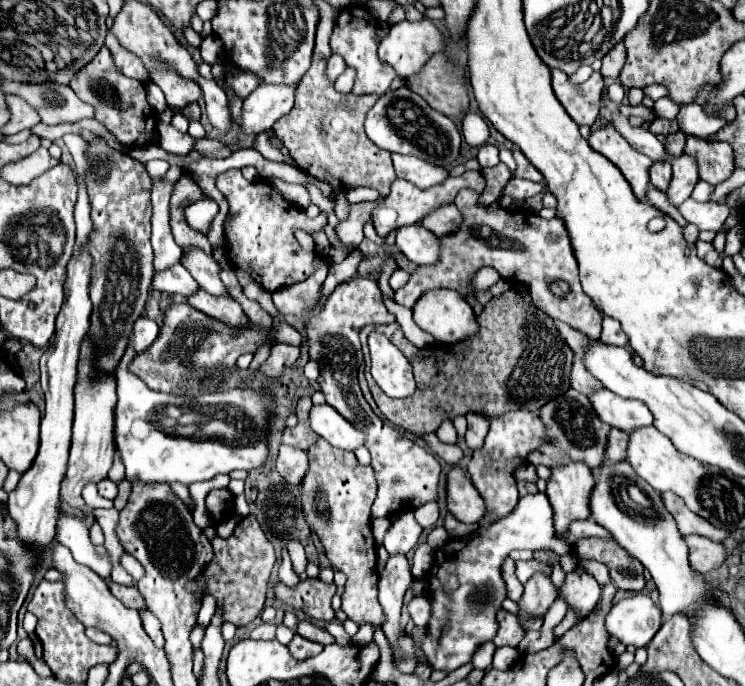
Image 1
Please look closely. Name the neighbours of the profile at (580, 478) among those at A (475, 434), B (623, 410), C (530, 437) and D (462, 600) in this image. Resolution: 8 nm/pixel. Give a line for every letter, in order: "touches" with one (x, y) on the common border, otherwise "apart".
A: apart
B: apart
C: apart
D: touches (553, 511)

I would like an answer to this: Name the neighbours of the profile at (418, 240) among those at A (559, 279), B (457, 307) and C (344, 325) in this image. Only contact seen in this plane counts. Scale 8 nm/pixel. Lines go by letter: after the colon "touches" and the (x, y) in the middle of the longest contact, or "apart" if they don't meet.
A: touches (436, 259)
B: apart
C: apart

